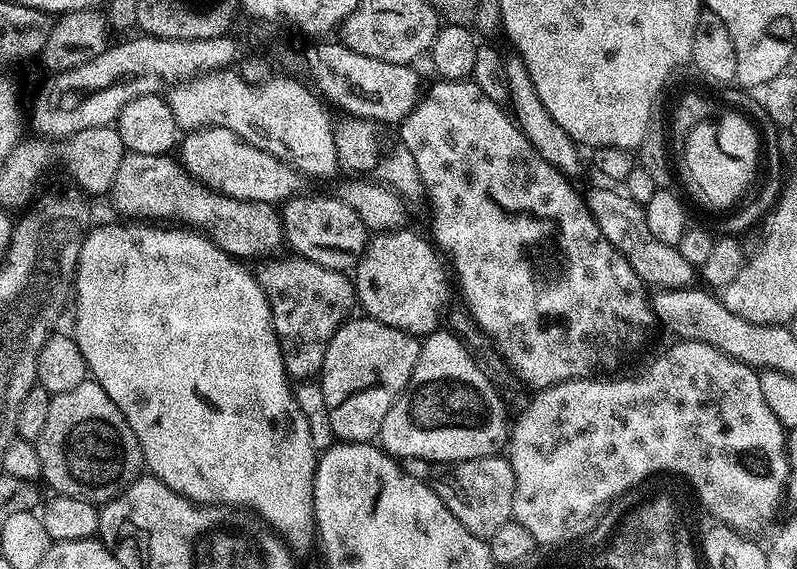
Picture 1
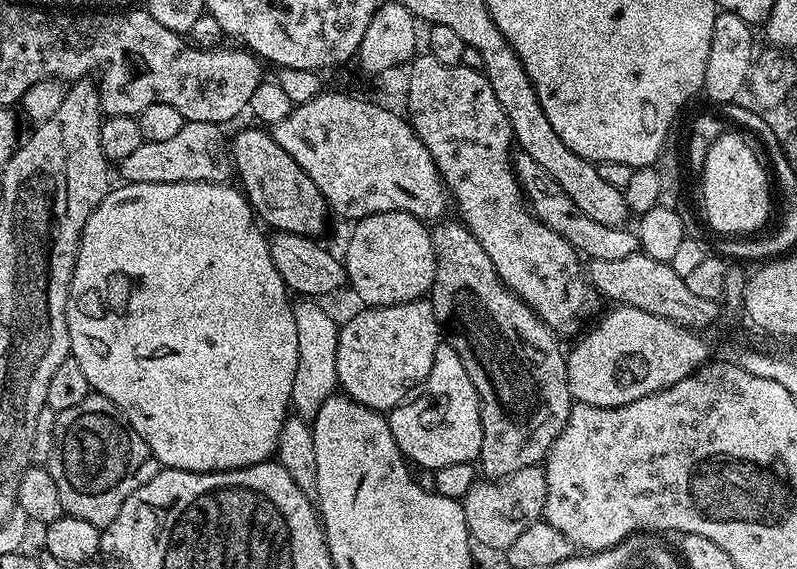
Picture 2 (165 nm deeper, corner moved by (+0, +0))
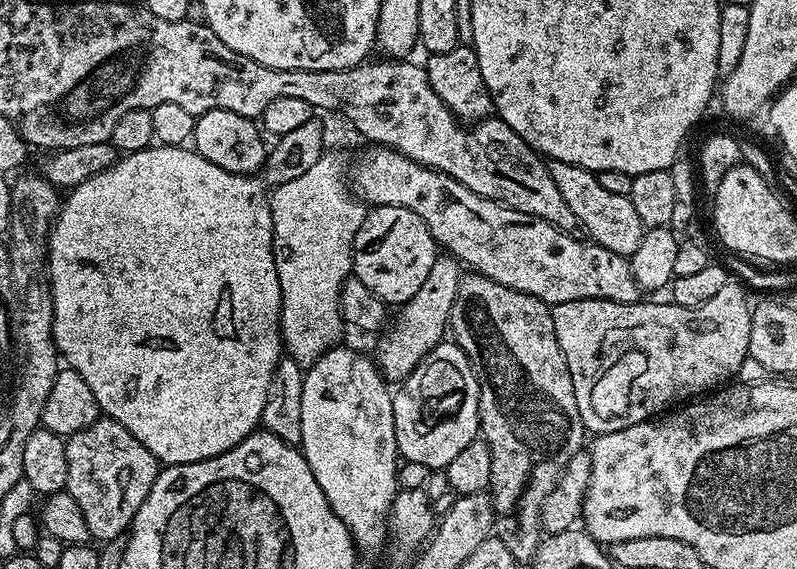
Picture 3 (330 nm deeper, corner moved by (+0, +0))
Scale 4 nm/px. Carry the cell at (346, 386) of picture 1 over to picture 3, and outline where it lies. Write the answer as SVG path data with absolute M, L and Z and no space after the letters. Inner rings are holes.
M451 254L437 255L434 266L430 266L430 274L426 282L414 298L399 305L400 312L391 317L390 323L379 333L380 341L376 344L374 359L376 367L384 375L385 381L403 382L412 371L422 362L422 358L434 346L438 346L445 339L449 331L448 319L450 310L454 306L454 294L458 294L458 282L462 275L462 265Z

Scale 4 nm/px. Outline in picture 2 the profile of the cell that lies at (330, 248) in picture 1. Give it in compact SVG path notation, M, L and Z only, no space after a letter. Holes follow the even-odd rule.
M260 126L252 127L256 128L244 128L230 140L234 176L237 181L240 179L239 187L252 211L276 232L319 237L319 232L328 224L330 209L318 186L314 186L310 174L306 174L306 170L302 170L302 166L298 166L298 162L274 142L269 131Z

